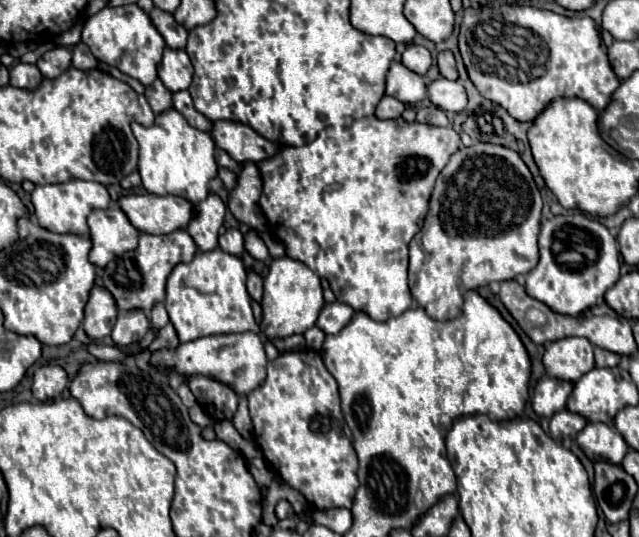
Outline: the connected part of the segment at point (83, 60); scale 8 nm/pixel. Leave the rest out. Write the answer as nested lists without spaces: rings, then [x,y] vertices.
[[[78,43],[74,49],[72,49],[74,57],[72,57],[72,65],[76,69],[94,69],[98,65],[96,57],[90,53],[90,49],[84,45],[84,43]]]

